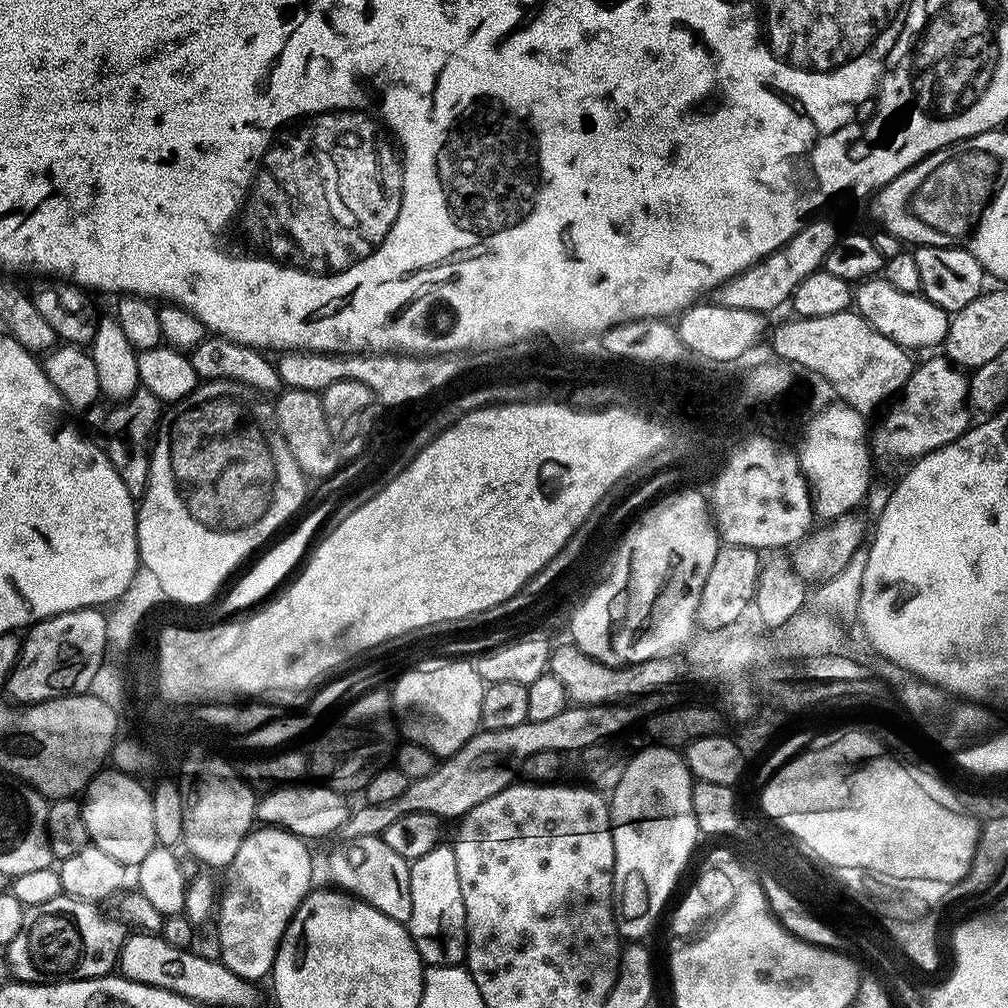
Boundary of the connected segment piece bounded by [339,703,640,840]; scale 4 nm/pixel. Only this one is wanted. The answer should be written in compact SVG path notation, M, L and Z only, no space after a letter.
M627 703L580 704L564 708L562 714L554 714L547 721L529 720L507 730L480 730L460 750L445 757L426 778L411 781L401 798L378 804L365 803L358 810L353 809L347 822L340 828L339 835L344 840L380 836L395 819L410 813L434 813L441 820L459 819L474 806L513 783L519 768L532 754L546 750L580 754L586 748L611 741L608 740L611 736L626 731L639 718L639 710L628 707L632 706Z

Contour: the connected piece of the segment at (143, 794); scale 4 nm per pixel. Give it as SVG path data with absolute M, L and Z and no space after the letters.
M117 770L109 771L93 775L82 796L88 839L98 846L98 850L110 854L110 858L117 862L122 862L125 866L139 866L142 858L146 858L146 854L150 854L150 850L157 847L153 793L148 788L144 789L135 780L135 775Z

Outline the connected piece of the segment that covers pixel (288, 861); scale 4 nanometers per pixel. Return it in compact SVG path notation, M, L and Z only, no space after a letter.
M258 826L242 840L242 845L223 871L224 886L221 885L216 907L220 950L218 958L231 973L243 980L260 982L263 977L265 979L271 975L281 938L284 937L298 906L313 889L314 864L307 847L309 845L301 837L284 828Z

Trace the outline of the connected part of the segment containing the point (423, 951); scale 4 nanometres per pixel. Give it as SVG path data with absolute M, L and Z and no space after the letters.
M441 842L434 850L430 850L430 854L422 854L422 858L411 861L410 918L406 927L425 965L455 964L460 966L465 963L468 955L466 906L462 906L462 886L458 882L458 862L454 862L454 850L451 843Z

